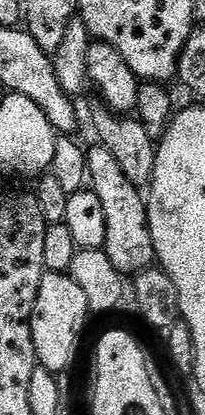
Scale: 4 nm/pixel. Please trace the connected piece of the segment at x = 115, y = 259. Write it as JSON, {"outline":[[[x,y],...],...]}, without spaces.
{"outline":[[[95,146],[94,149],[91,147],[86,153],[86,161],[89,187],[104,205],[104,215],[108,225],[108,238],[104,251],[112,261],[112,266],[116,266],[116,270],[122,273],[123,277],[133,278],[145,268],[151,267],[156,260],[152,230],[146,213],[147,197],[143,189],[128,182],[128,177],[124,174],[124,170],[120,170],[112,150],[101,146]]]}

